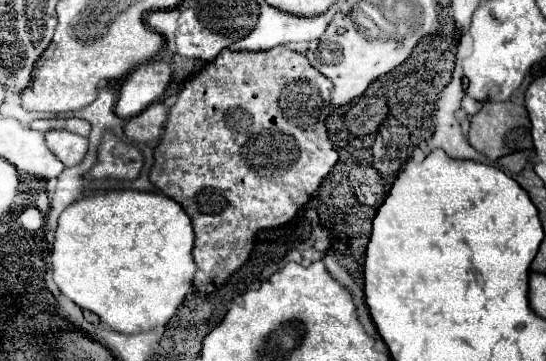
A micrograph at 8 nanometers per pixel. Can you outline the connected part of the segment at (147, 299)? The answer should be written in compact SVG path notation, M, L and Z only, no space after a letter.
M112 190L106 192L106 200L102 200L102 192L90 192L84 194L76 204L68 206L60 220L58 220L58 230L56 230L56 240L54 240L54 254L52 254L52 264L54 264L54 282L60 286L60 292L64 296L68 296L72 302L76 302L80 308L90 310L94 314L100 316L100 320L104 324L108 324L112 330L120 332L120 334L140 334L140 332L148 332L154 330L156 326L164 326L178 310L178 306L184 302L188 290L192 288L192 280L194 280L194 258L192 258L192 244L194 244L194 232L192 232L192 224L188 214L182 210L182 206L178 206L178 202L170 200L168 196L164 196L162 192L138 192L138 190Z

